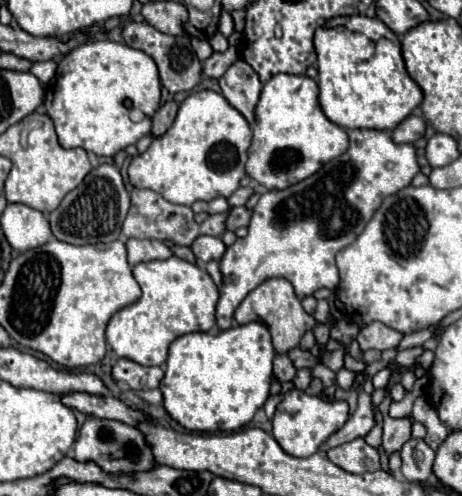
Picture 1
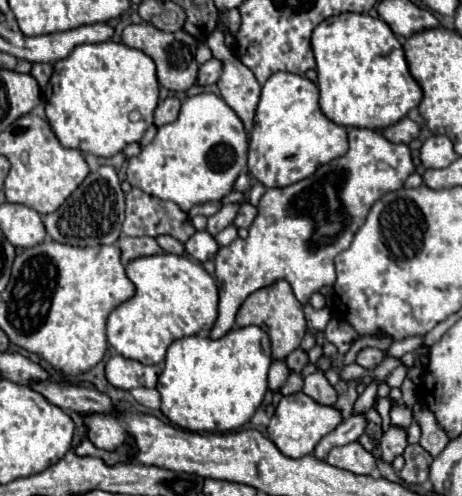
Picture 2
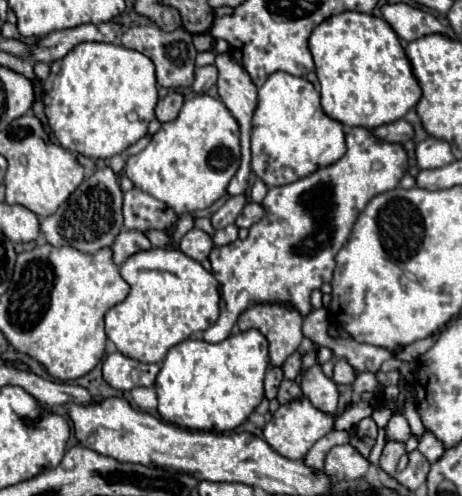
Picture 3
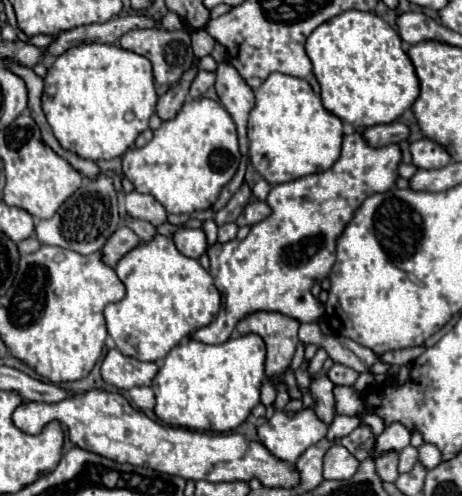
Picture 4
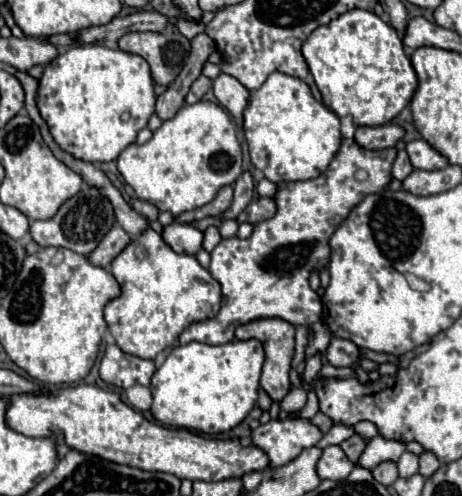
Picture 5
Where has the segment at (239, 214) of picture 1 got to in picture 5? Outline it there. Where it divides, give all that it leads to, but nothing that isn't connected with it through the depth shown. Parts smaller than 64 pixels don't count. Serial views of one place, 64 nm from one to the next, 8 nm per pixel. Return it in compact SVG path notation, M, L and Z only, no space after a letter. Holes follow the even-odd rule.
M258 198L252 204L248 204L248 208L240 214L238 222L250 222L256 224L260 220L268 220L276 214L276 204L272 198Z

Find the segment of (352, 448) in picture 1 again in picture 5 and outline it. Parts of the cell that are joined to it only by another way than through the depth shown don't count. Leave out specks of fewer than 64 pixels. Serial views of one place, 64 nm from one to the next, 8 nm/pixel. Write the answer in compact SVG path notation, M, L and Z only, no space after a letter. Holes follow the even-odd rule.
M326 446L316 464L316 472L322 480L344 480L354 470L354 464L346 458L340 446Z

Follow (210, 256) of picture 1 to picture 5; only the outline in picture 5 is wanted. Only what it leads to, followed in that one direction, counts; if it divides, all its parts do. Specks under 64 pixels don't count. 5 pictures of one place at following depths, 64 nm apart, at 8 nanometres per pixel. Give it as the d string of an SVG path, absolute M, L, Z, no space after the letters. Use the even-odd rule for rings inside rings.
M172 222L164 226L162 240L178 254L196 254L202 248L202 232L192 224Z

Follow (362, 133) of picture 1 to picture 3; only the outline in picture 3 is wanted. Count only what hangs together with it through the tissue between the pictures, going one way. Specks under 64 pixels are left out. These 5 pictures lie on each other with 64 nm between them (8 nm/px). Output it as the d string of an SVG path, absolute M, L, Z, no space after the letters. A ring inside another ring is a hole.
M352 128L346 144L346 154L338 162L292 184L270 188L262 200L266 216L250 226L246 240L212 248L212 274L218 280L222 302L220 318L202 332L202 340L210 344L226 340L238 316L254 304L280 304L302 316L314 310L310 292L332 280L334 258L346 244L364 204L372 196L396 188L408 170L402 144L378 142L368 128Z

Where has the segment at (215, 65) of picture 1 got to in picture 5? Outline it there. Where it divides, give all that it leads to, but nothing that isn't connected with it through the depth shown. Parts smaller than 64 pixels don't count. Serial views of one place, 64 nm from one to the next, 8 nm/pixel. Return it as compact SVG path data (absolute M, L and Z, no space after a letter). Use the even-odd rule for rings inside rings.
M200 76L194 84L192 84L192 88L190 88L190 92L188 92L188 96L186 96L186 104L196 104L204 94L206 94L206 90L212 86L212 80L210 78L206 78L206 76Z

